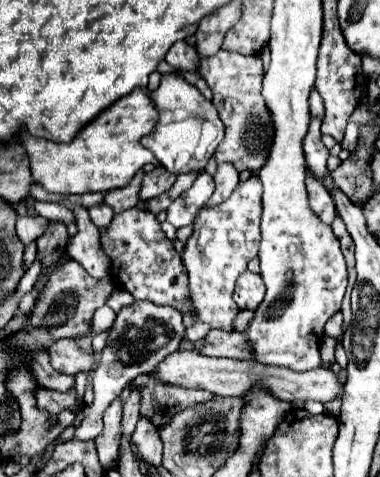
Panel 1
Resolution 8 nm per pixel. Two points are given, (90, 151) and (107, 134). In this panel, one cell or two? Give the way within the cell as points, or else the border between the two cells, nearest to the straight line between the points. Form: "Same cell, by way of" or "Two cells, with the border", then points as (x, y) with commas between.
Same cell, by way of (95, 139)

